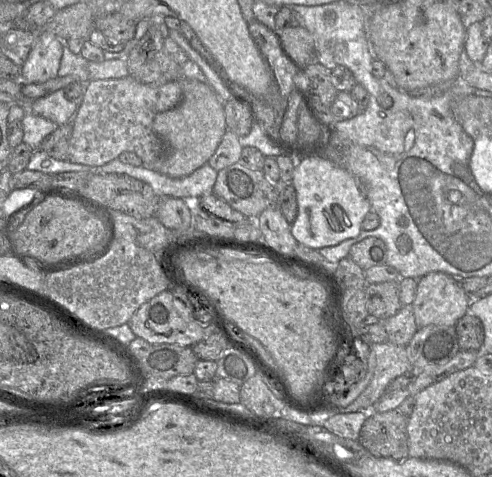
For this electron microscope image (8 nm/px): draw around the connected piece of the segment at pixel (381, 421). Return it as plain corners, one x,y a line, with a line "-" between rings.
397,409
370,411
363,423
358,442
375,457
405,460
408,456
407,421

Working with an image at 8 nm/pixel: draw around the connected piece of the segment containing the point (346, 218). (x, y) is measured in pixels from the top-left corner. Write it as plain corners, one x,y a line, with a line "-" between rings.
311,156
296,160
291,184
296,190
298,204
298,214
291,224
291,232
298,243
320,249
337,245
345,239
359,235
362,230
362,221
371,211
371,205
361,190
361,184
348,170
327,157

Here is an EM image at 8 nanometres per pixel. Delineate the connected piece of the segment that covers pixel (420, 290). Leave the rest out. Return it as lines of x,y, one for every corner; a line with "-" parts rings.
440,271
429,272
418,279
413,310
416,324
456,325
468,313
471,296
453,276

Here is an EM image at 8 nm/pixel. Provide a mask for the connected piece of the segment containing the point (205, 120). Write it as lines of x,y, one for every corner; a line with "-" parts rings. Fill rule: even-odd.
181,77
178,81
183,93
181,102
174,108
157,114
152,124
153,131
165,145
165,155
157,171
175,179
186,177
207,164
227,131
224,102
214,90
198,80

